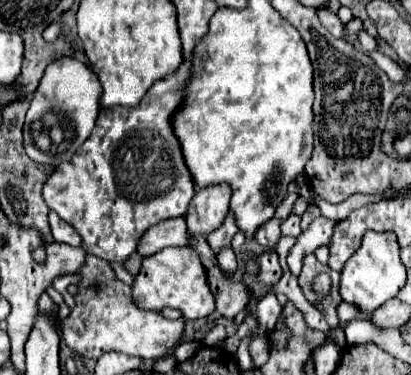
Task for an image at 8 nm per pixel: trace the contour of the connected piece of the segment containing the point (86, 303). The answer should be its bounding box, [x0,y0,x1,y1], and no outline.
[61,255,183,359]

